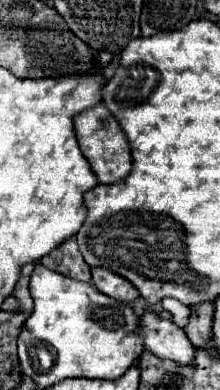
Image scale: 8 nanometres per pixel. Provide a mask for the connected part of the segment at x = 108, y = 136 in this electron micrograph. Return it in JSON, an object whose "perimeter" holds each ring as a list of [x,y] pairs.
{"perimeter":[[[104,104],[94,106],[94,108],[78,114],[74,118],[74,128],[76,128],[78,142],[80,142],[80,150],[88,158],[88,162],[92,164],[92,170],[94,170],[100,184],[116,184],[130,174],[132,152],[130,152],[128,138],[126,138],[124,130],[120,128],[118,120],[110,114],[110,110],[106,110]]]}

